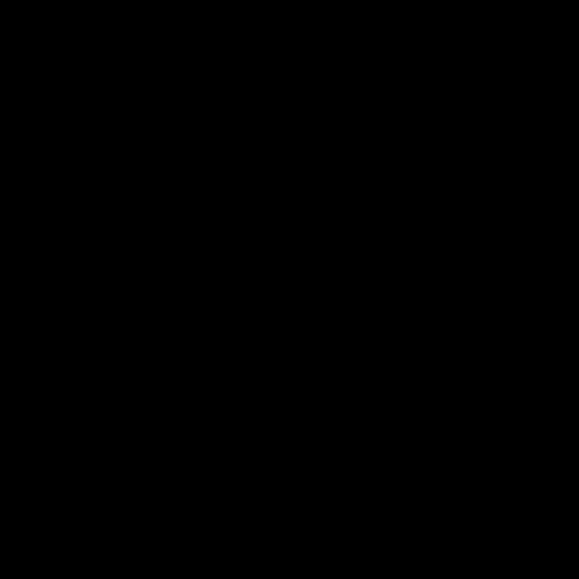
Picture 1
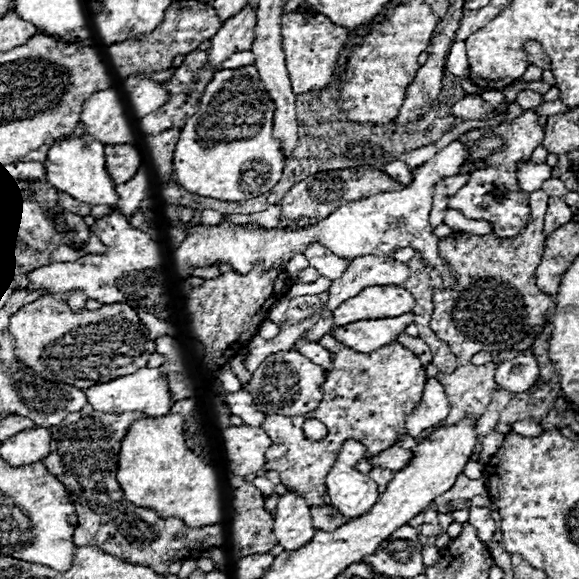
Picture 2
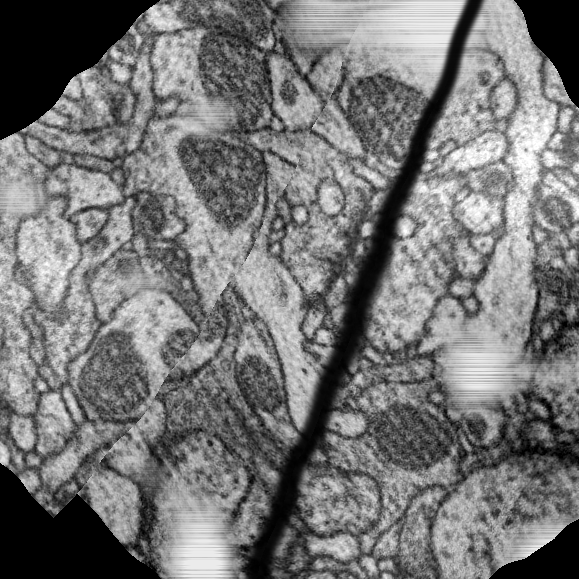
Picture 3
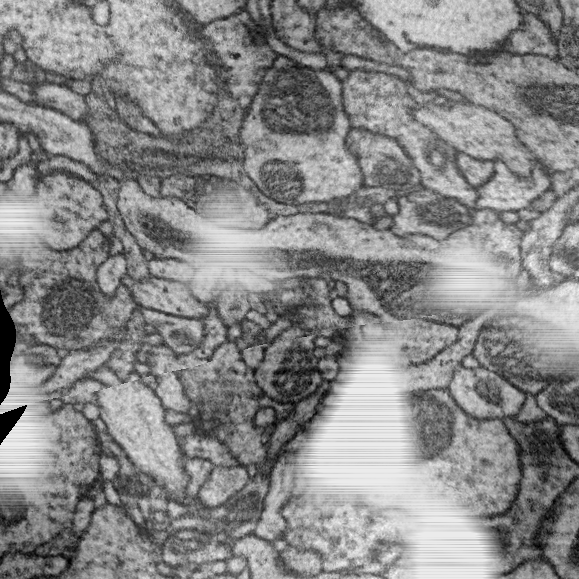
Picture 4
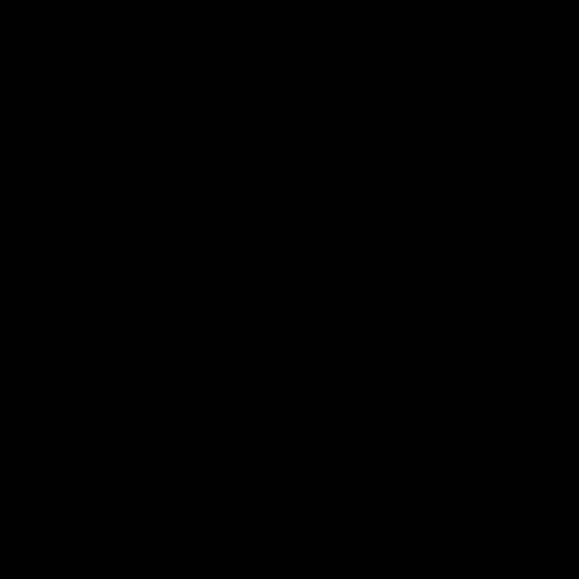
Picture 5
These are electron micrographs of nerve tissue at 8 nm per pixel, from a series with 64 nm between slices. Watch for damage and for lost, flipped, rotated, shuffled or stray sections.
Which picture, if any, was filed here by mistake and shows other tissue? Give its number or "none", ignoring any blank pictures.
none

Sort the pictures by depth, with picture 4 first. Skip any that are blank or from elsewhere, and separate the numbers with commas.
4, 3, 2

